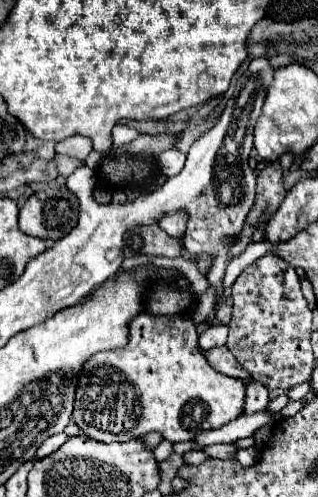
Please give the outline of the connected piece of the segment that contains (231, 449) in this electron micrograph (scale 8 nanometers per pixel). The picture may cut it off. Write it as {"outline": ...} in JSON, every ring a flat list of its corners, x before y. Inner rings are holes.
{"outline":[[207,445,203,447,203,453,207,457,217,457,217,459,233,459,237,447,235,445]]}

